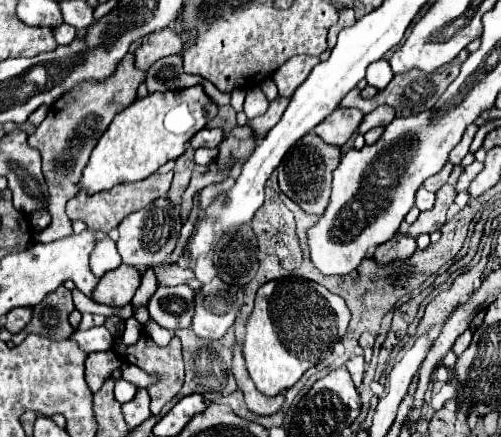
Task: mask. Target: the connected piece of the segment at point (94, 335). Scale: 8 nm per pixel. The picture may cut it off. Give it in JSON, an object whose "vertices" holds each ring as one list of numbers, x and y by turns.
{"vertices":[[91,327,87,331,75,331,71,335,87,353,93,353,93,351,105,351,105,349,111,349,113,345,113,337,109,333,107,327]]}

